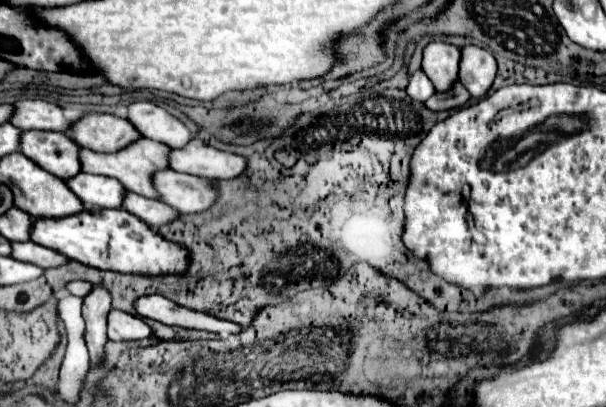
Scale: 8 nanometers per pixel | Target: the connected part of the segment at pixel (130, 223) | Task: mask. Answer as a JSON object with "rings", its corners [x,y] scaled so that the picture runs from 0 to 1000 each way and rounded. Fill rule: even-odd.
{"rings":[[[205,514],[135,518],[122,533],[102,538],[59,538],[53,592],[149,656],[211,676],[304,676],[317,646],[310,607],[274,587],[257,563],[244,558],[231,533]]]}

